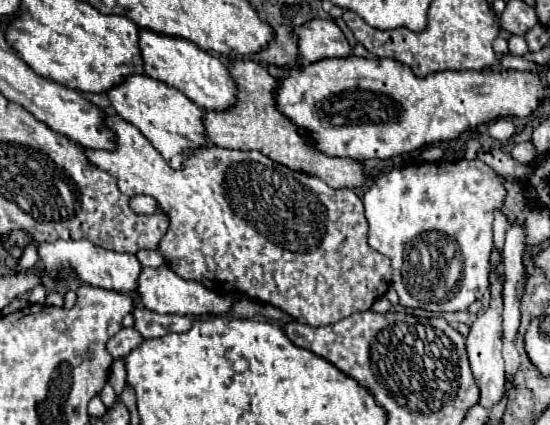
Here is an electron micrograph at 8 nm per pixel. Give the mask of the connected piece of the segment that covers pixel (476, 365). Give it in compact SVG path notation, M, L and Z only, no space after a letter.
M493 247L491 251L491 273L489 273L489 287L491 287L491 303L487 309L483 309L477 317L477 321L471 325L471 333L467 337L467 355L469 355L469 363L471 363L471 371L473 371L473 377L477 381L477 387L481 391L481 399L479 399L479 405L491 409L495 407L501 397L503 397L503 391L505 391L505 363L503 363L503 355L501 355L501 347L503 347L503 299L501 299L501 293L503 293L503 281L499 275L495 275L495 267L501 263L501 253Z

